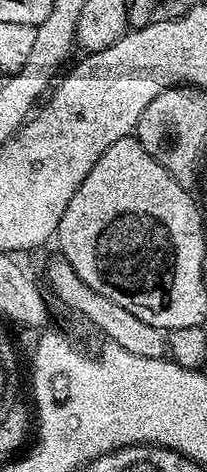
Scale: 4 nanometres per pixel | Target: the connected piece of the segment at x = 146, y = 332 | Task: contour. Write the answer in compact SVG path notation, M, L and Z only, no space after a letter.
M55 256L55 259L48 264L47 278L51 281L52 288L59 293L60 300L65 305L79 310L87 321L92 322L104 334L102 336L104 339L116 342L118 346L125 348L125 352L133 352L133 356L168 357L167 336L164 331L153 328L153 324L145 324L145 320L140 320L138 316L133 316L133 312L121 308L121 304L113 304L113 300L109 300L109 296L101 296L101 292L93 292L93 288L84 284L81 276L77 276L77 272L73 272L73 268L63 257Z

